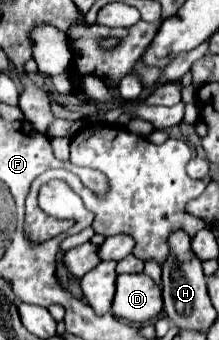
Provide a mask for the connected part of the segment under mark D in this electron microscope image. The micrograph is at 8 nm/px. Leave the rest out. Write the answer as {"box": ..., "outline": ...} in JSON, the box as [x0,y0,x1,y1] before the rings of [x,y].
{"box":[113,274,163,324],"outline":[[[123,274],[117,278],[113,314],[137,324],[149,322],[163,310],[161,288],[147,274]]]}

